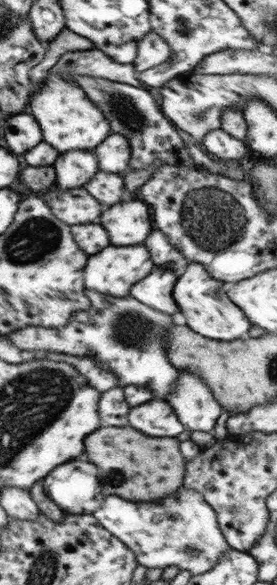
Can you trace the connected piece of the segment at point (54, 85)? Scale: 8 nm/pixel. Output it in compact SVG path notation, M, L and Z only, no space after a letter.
M95 48L64 52L48 70L44 82L33 93L33 98L29 99L31 102L29 110L41 128L43 142L47 142L57 152L95 148L110 133L110 128L104 116L101 116L98 107L85 96L83 90L72 78L77 76L101 77L108 81L140 87L141 82L137 80L135 74L132 63L115 62Z

